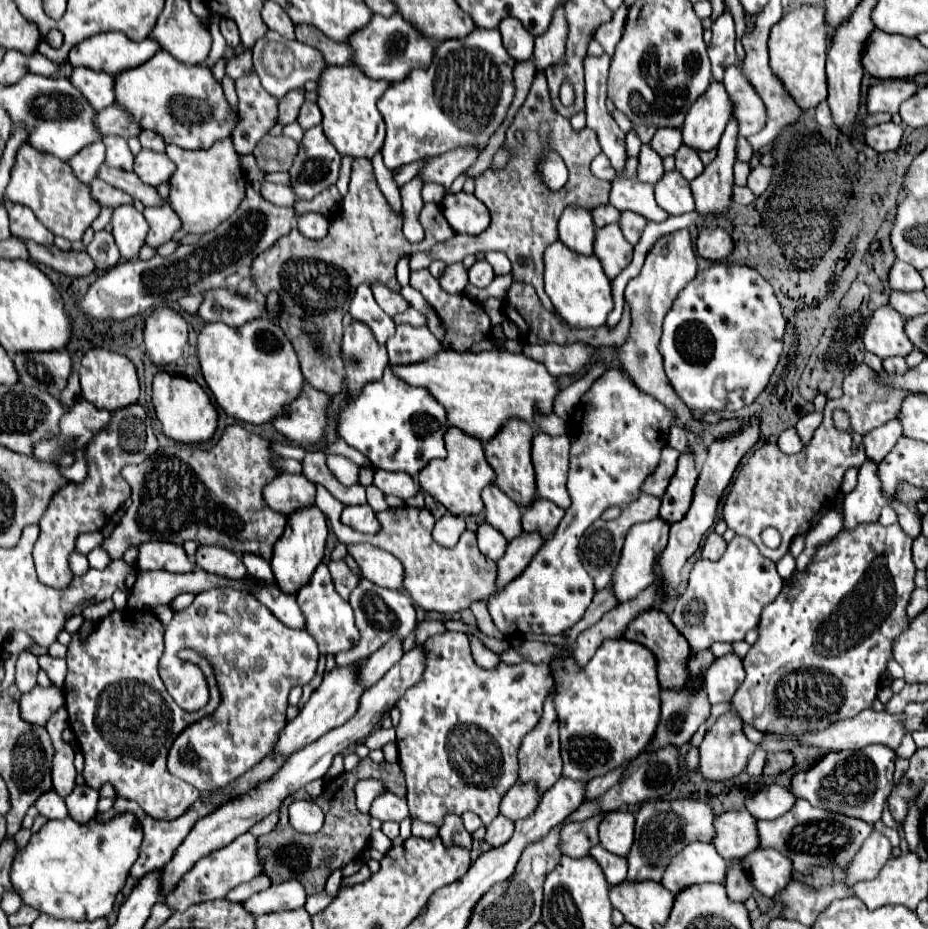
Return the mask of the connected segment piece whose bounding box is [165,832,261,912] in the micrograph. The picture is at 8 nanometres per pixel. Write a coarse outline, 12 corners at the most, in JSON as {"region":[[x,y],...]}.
{"region":[[251,832],[213,850],[165,896],[171,910],[225,898],[261,874]]}

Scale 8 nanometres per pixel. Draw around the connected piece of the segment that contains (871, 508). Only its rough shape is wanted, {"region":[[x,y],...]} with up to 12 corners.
{"region":[[865,460],[841,508],[843,530],[875,522],[887,502]]}

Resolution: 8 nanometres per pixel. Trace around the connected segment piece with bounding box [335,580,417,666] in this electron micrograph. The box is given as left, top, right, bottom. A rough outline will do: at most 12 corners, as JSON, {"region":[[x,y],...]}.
{"region":[[359,582],[349,604],[361,642],[337,666],[369,658],[391,636],[403,642],[417,624],[401,590]]}

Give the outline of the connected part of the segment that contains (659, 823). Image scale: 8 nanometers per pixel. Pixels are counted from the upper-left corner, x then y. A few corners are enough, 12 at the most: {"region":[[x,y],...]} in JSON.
{"region":[[647,800],[627,856],[631,882],[661,882],[691,842],[713,842],[703,800]]}

